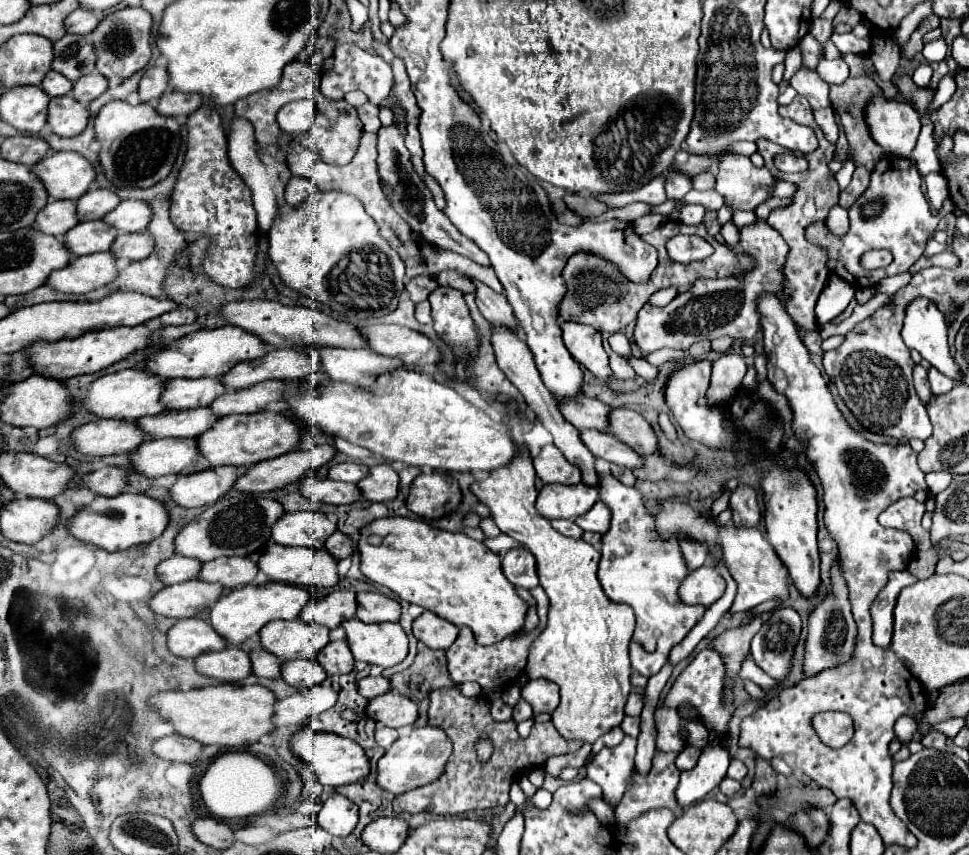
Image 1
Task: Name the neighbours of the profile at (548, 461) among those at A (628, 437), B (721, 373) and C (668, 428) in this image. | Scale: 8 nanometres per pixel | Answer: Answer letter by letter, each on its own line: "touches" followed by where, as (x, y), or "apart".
A: apart
B: apart
C: apart

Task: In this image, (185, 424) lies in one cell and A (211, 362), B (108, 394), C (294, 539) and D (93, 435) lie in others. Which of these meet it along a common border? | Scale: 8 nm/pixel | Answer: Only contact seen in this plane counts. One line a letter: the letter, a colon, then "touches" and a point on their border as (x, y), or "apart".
A: apart
B: touches (151, 416)
C: apart
D: touches (142, 429)

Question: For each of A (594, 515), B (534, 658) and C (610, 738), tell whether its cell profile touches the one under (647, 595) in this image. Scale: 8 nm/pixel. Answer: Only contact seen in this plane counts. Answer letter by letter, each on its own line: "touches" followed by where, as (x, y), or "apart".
A: touches (610, 515)
B: touches (618, 602)
C: apart

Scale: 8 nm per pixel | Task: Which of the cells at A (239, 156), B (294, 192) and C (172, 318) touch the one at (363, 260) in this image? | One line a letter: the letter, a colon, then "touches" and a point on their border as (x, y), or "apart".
A: touches (272, 222)
B: touches (303, 201)
C: apart

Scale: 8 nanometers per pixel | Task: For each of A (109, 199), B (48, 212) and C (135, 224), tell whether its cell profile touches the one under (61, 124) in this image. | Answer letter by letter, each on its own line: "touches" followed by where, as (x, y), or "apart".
A: apart
B: apart
C: apart

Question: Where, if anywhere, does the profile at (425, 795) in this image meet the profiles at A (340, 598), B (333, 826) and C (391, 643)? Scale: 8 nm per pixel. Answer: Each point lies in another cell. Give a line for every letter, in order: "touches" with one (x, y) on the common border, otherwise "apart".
A: apart
B: apart
C: apart

